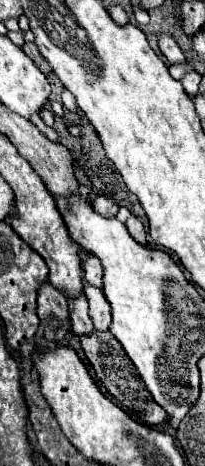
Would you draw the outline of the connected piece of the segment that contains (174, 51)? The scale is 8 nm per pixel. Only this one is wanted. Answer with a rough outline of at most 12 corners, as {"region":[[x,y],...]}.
{"region":[[162,33],[158,43],[170,65],[186,61],[172,35]]}

